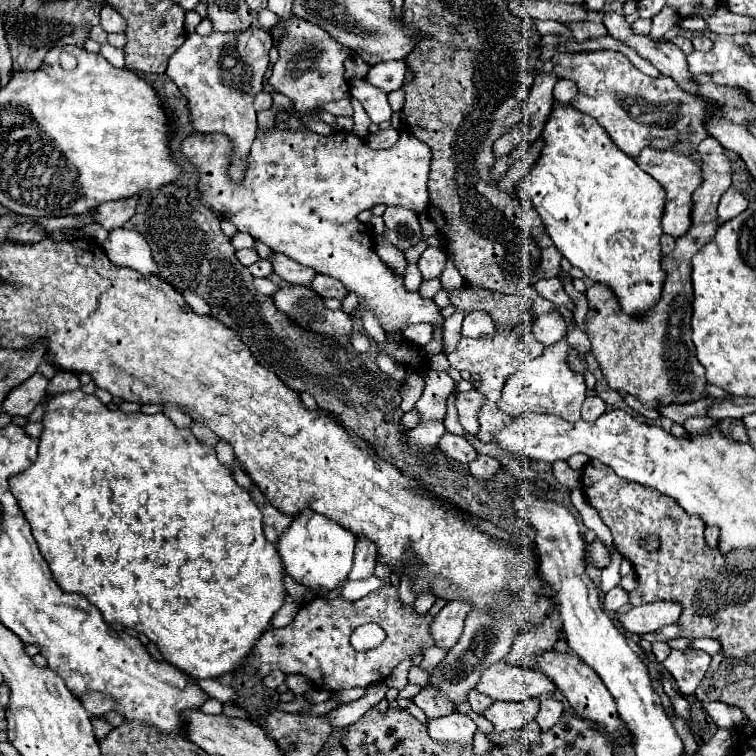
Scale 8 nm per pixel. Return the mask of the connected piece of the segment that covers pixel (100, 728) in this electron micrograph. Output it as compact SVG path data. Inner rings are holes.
M92 717L92 725L94 725L94 733L96 733L98 741L104 739L104 735L108 735L110 729L112 729L112 725L106 719L102 719L102 717Z

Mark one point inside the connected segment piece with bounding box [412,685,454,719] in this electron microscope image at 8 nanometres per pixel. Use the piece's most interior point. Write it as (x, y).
(431, 701)

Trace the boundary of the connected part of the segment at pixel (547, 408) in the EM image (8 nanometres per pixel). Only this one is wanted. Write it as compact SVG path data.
M556 341L556 345L550 345L544 349L544 353L516 369L512 377L508 377L502 397L496 403L500 411L504 411L510 417L518 417L524 413L548 413L558 415L564 421L578 421L580 419L580 407L586 399L586 383L584 377L578 375L568 365L570 345L564 341Z

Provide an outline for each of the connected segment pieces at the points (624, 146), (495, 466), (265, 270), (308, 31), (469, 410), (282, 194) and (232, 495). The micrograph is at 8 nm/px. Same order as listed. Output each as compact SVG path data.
M558 53L550 61L554 63L554 73L558 75L558 79L570 79L578 85L578 93L572 99L572 105L578 111L594 117L596 123L610 135L614 145L632 159L648 145L664 149L676 143L678 137L682 137L688 139L696 149L698 143L708 137L702 127L702 121L710 111L710 105L706 101L682 91L666 75L660 75L658 79L644 75L622 53Z
M478 455L470 465L470 475L480 479L480 481L490 481L498 471L500 471L500 463L488 455Z
M264 259L256 261L254 265L250 265L250 271L252 271L254 277L268 277L268 275L274 273L272 271L272 263L270 261L264 261Z
M298 17L286 21L286 31L288 35L278 43L280 57L272 67L272 77L268 83L274 85L276 91L288 95L300 111L314 111L330 101L350 97L350 85L344 79L346 47L334 41L318 25Z
M470 389L466 393L458 393L456 409L458 409L459 422L472 435L476 435L480 429L478 415L482 403L484 403L484 395L478 393L476 389Z
M274 125L270 131L258 129L252 149L246 157L244 179L240 183L234 183L228 175L232 149L232 139L224 137L222 133L192 133L180 145L182 155L194 165L198 173L198 191L204 207L228 219L238 231L250 233L256 241L266 243L274 253L282 253L292 261L342 281L348 291L354 291L360 299L368 301L386 331L402 331L404 323L444 323L444 317L440 315L440 309L434 301L422 299L420 293L410 293L404 289L402 277L392 273L376 255L372 233L362 229L364 223L356 219L360 211L377 204L416 209L418 213L428 207L426 183L432 153L426 143L418 141L410 133L400 133L400 139L394 147L382 149L382 153L378 153L350 131L336 131L324 137L306 129L280 129Z
M80 389L50 395L46 397L44 407L46 413L42 417L38 459L20 475L10 477L10 491L28 519L34 539L38 541L42 557L48 561L56 583L68 593L84 595L92 605L100 609L106 623L120 623L144 633L160 649L164 661L184 671L186 675L192 675L194 679L214 679L232 671L252 653L258 637L264 633L264 629L268 629L272 615L284 605L286 595L282 581L286 573L280 555L276 547L264 539L262 513L254 505L250 493L234 481L232 473L216 459L214 449L204 447L190 429L178 429L164 413L144 415L140 411L110 411L98 401L96 395L84 395Z

